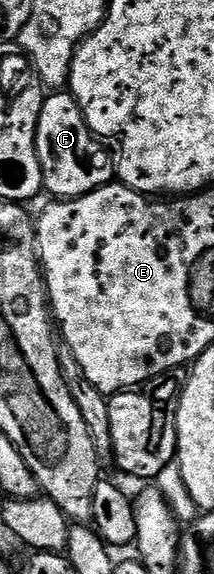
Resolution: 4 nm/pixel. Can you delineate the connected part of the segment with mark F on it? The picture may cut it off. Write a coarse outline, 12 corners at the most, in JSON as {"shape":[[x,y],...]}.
{"shape":[[74,95],[42,103],[45,193],[79,198],[116,178]]}

